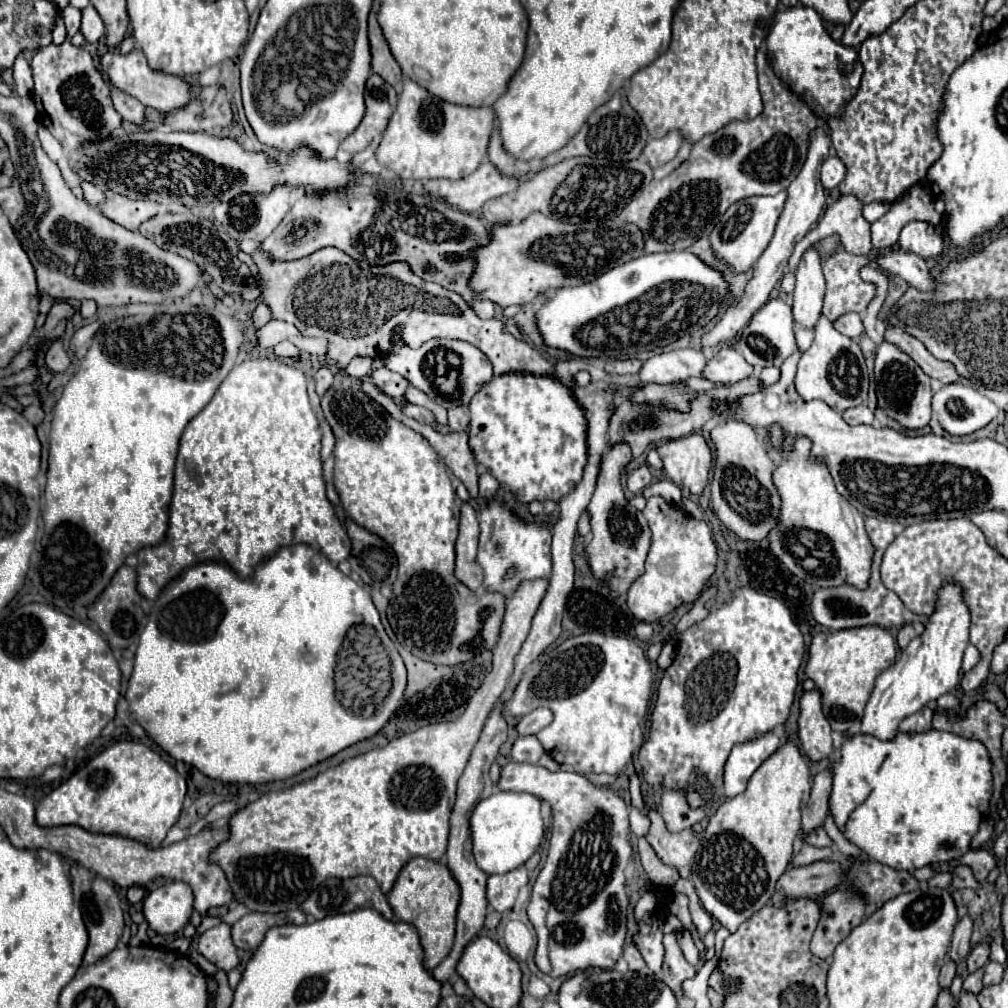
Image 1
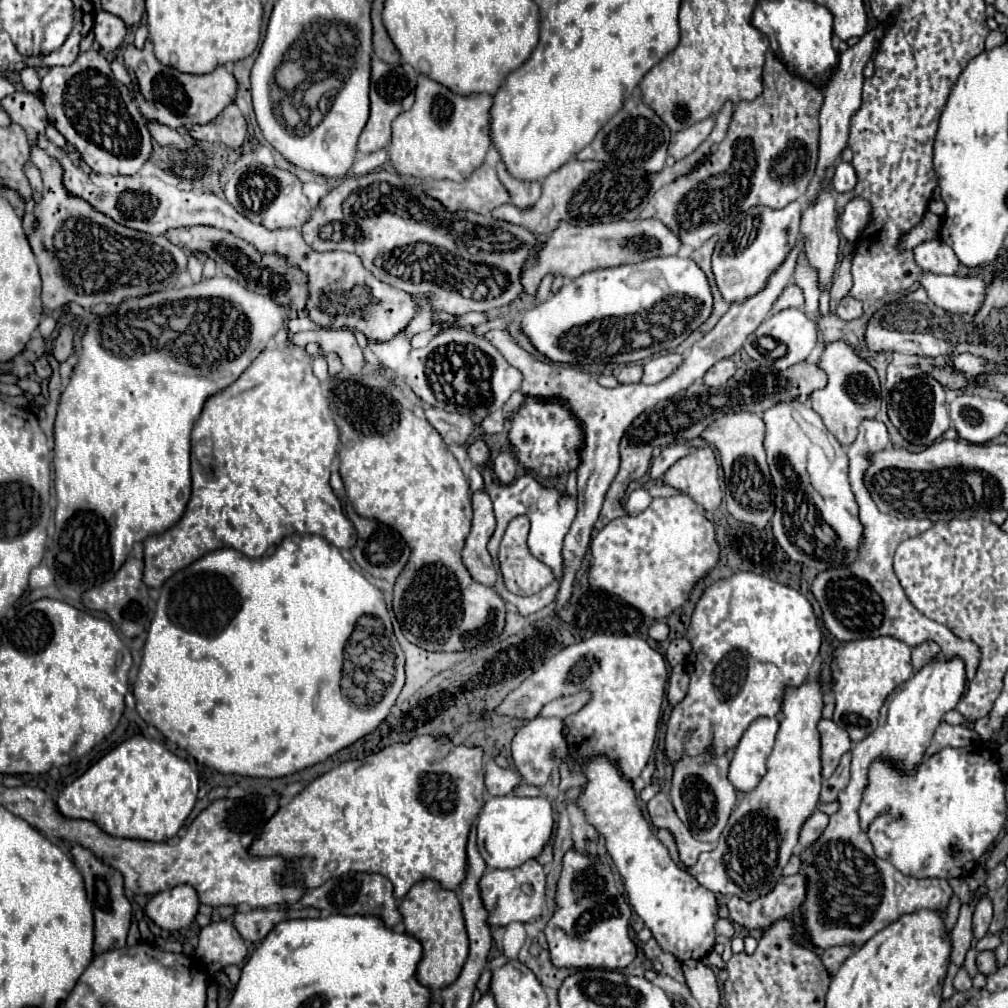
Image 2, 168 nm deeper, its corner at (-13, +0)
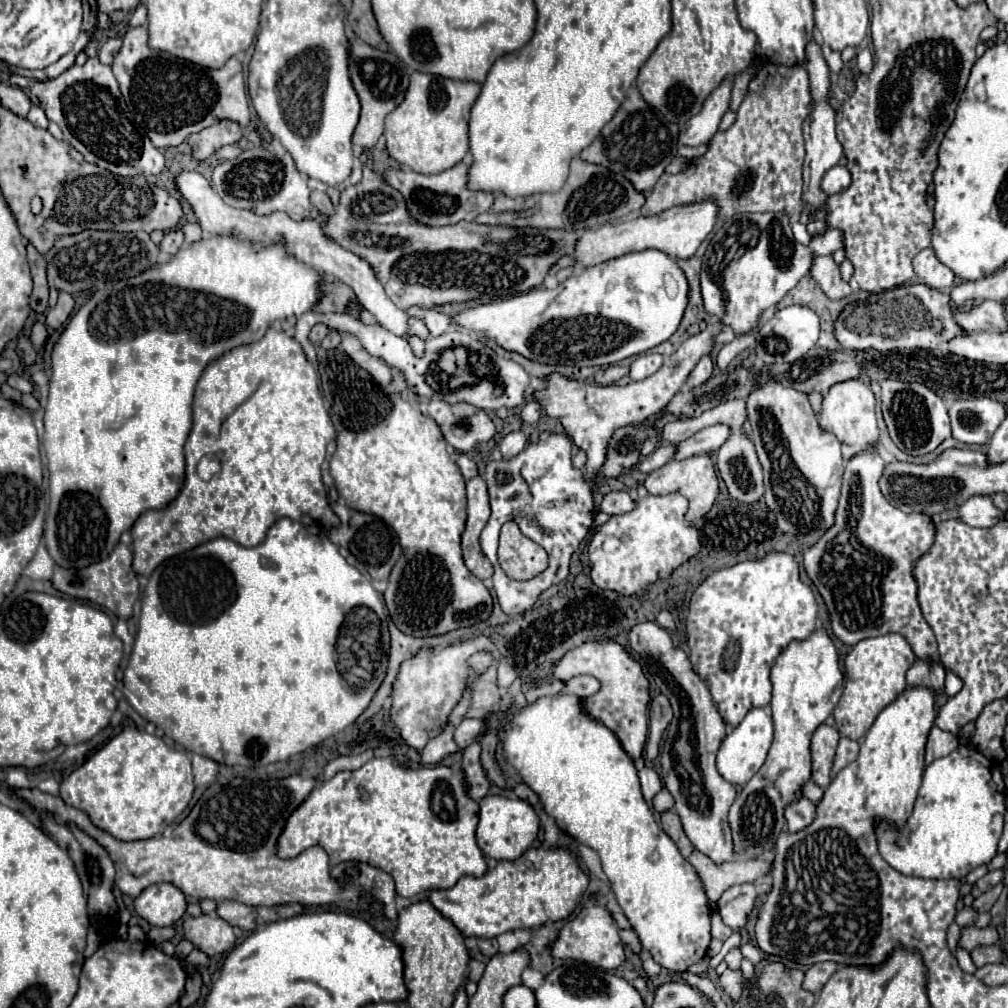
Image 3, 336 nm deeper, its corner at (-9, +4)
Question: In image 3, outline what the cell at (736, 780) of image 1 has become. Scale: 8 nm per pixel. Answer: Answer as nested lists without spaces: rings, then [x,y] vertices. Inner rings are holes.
[[[752,709],[752,711],[748,711],[748,715],[742,719],[742,723],[736,725],[724,737],[724,741],[720,745],[718,761],[716,761],[720,775],[726,781],[734,783],[734,785],[748,783],[754,777],[754,773],[762,767],[770,743],[772,743],[772,717],[764,709]]]

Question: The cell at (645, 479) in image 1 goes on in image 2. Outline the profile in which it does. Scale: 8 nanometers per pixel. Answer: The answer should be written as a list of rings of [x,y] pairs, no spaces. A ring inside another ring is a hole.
[[[668,445],[666,449],[662,449],[662,453],[652,461],[650,465],[650,479],[662,479],[662,475],[680,459],[688,453],[690,449],[686,445]]]

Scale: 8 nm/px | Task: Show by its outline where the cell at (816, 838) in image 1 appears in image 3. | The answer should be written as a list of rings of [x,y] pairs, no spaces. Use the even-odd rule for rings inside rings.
[[[804,795],[800,799],[788,803],[786,809],[784,809],[786,827],[788,827],[790,833],[796,833],[796,831],[808,827],[814,821],[814,817],[816,817],[816,807]]]

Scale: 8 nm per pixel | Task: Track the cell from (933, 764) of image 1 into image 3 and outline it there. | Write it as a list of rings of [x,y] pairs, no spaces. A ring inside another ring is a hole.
[[[960,745],[950,755],[940,757],[926,767],[914,811],[906,827],[898,833],[892,831],[896,827],[888,823],[882,823],[878,827],[880,855],[890,867],[900,871],[902,875],[914,875],[924,879],[964,879],[972,869],[988,863],[998,853],[998,841],[1002,837],[1004,827],[1004,813],[1004,779],[1000,765],[986,759],[974,747]]]

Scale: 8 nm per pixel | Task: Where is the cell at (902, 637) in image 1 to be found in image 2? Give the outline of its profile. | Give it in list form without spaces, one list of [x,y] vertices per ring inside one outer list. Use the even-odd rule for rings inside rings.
[[[924,641],[916,647],[912,647],[912,667],[918,671],[922,665],[926,665],[930,659],[934,659],[940,653],[940,647],[934,641]]]

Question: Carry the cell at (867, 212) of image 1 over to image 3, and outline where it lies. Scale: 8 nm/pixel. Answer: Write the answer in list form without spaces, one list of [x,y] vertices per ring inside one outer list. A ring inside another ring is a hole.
[[[738,213],[724,221],[724,225],[714,233],[700,271],[702,299],[708,315],[716,317],[722,325],[730,327],[738,335],[750,333],[758,329],[760,315],[776,307],[782,297],[810,271],[814,255],[832,255],[836,249],[842,249],[842,233],[838,229],[830,229],[830,235],[814,237],[808,246],[796,243],[790,229],[790,219],[784,213]]]

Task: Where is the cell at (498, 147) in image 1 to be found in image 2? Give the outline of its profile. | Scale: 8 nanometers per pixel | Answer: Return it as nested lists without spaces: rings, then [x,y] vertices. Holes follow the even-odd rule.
[[[504,161],[496,163],[496,171],[498,171],[498,177],[504,183],[504,187],[512,193],[512,205],[524,209],[524,207],[530,207],[532,203],[536,203],[536,199],[540,197],[540,181],[516,181],[516,177],[512,177],[504,169]]]

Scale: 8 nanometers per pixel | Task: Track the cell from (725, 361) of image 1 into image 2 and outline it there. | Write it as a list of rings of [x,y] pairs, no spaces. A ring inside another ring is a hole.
[[[722,359],[712,369],[708,369],[708,373],[704,375],[704,383],[708,387],[724,385],[724,381],[728,381],[728,377],[732,377],[732,373],[736,373],[736,361],[734,359]]]

